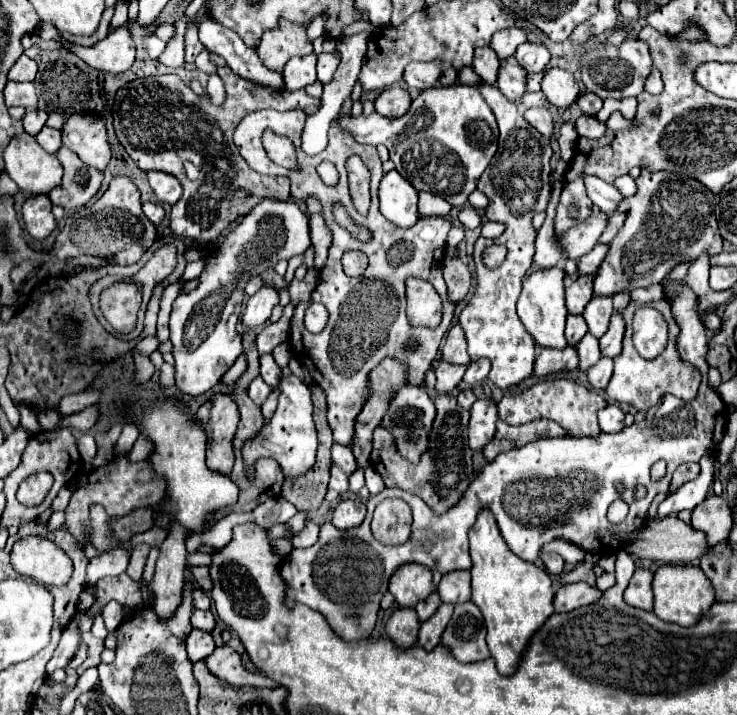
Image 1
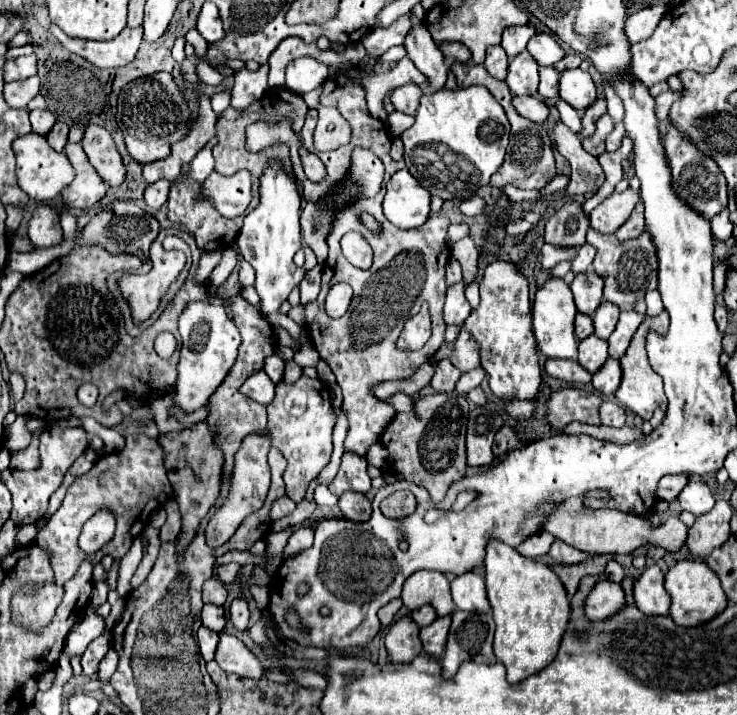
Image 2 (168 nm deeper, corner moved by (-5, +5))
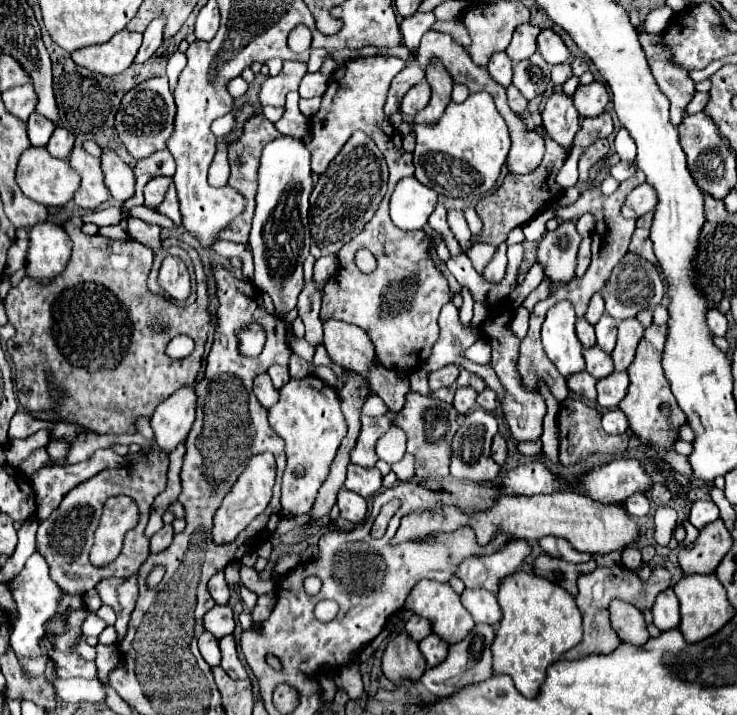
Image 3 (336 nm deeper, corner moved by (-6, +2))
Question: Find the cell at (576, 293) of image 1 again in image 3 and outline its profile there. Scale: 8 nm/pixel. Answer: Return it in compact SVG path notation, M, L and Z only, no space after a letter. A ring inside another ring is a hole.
M594 293L594 297L590 299L590 305L588 305L584 317L586 317L588 323L596 325L596 321L598 321L602 315L604 315L604 299L602 299L600 293Z

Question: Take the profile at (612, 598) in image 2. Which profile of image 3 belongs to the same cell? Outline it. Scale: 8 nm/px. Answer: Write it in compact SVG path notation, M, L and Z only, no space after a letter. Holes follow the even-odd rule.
M622 599L610 601L610 625L614 625L614 631L622 641L632 645L644 645L650 637L642 613Z

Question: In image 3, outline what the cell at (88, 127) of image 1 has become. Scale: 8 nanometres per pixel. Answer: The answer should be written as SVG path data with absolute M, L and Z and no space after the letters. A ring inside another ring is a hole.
M102 149L102 173L106 187L110 195L118 201L124 203L134 195L134 173L132 169L112 151L112 149Z

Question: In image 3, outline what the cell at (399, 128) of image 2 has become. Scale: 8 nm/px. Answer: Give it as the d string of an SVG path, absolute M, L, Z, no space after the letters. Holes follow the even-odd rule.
M426 65L426 81L432 89L432 97L426 109L414 117L414 123L430 125L434 124L448 105L454 81L450 81L450 73L446 73L446 69L438 69L438 65Z

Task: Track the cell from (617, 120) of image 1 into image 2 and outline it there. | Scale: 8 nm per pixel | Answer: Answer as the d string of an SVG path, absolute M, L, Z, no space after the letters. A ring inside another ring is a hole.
M667 90L667 92L659 94L659 98L657 98L657 116L661 120L667 120L669 118L669 108L671 108L671 104L675 100L679 100L679 94L673 92L673 90Z

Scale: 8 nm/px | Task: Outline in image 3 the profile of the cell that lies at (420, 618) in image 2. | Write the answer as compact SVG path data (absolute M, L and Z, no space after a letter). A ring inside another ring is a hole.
M412 615L408 621L406 621L406 633L414 639L414 641L422 641L426 635L432 633L430 629L430 621L426 621L424 617L418 617L418 615Z

